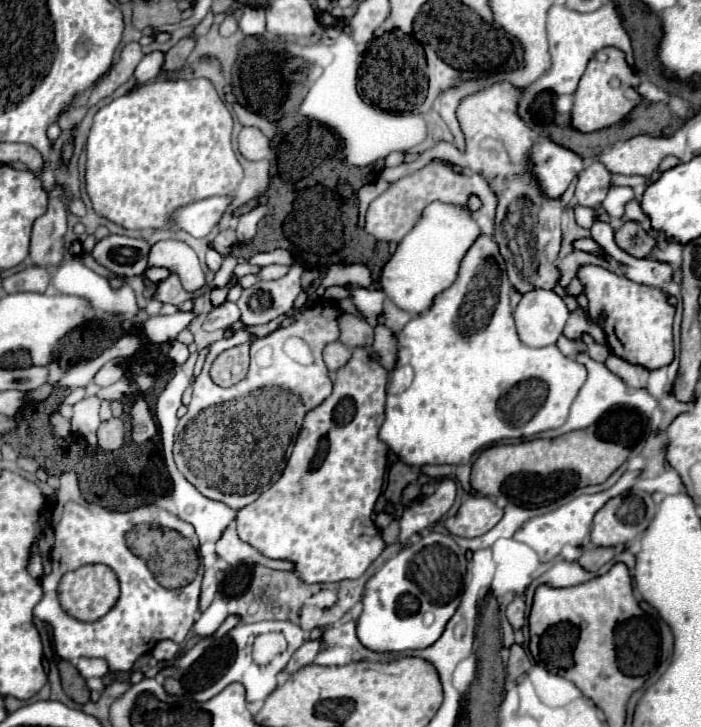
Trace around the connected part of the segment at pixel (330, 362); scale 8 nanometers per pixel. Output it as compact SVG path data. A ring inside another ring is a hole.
M335 341L335 343L325 345L323 361L331 373L335 373L341 365L345 365L349 361L349 357L351 357L351 349L347 349L343 343Z

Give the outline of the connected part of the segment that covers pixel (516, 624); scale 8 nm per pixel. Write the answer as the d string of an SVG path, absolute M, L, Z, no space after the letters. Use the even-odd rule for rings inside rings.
M515 597L507 607L507 619L513 629L521 629L525 623L525 601L521 597Z

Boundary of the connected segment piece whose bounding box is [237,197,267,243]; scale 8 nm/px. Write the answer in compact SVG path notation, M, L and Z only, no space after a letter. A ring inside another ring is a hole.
M261 197L261 203L259 203L257 209L253 209L251 213L239 217L239 225L237 225L237 240L240 243L249 243L249 241L255 237L255 233L257 233L257 223L261 221L261 217L263 217L265 211L267 211L265 203L267 203L267 197Z

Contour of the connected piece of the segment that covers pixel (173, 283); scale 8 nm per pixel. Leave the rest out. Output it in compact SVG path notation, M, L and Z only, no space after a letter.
M169 275L165 281L161 281L157 285L157 299L161 299L163 303L173 303L173 305L181 305L187 299L187 291L181 287L177 275Z

